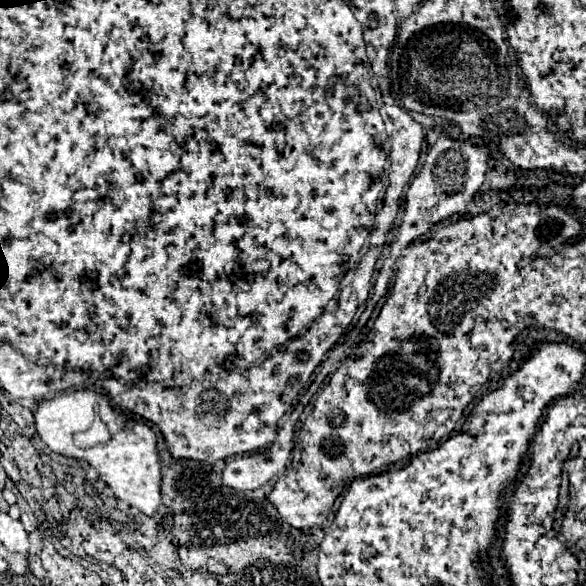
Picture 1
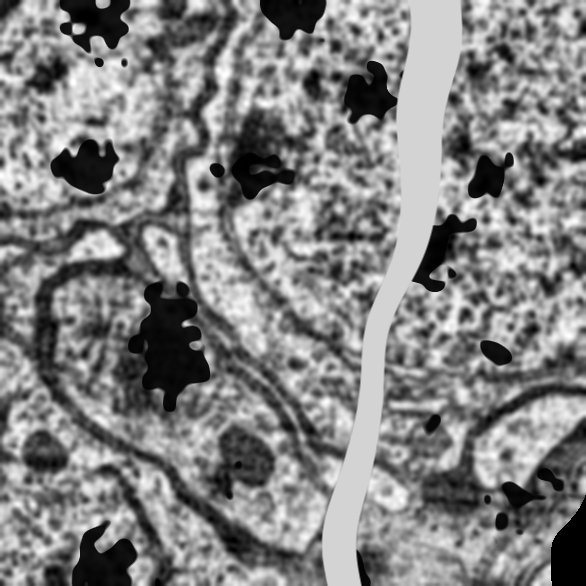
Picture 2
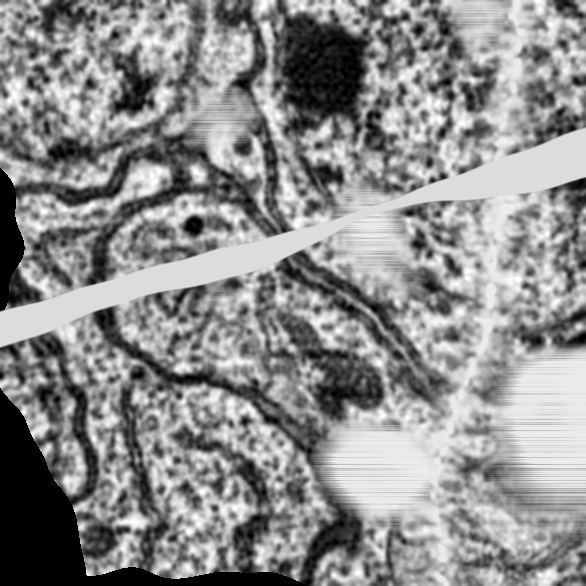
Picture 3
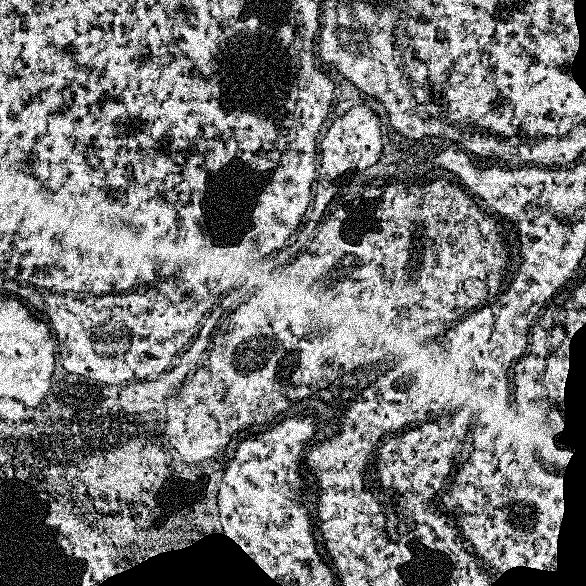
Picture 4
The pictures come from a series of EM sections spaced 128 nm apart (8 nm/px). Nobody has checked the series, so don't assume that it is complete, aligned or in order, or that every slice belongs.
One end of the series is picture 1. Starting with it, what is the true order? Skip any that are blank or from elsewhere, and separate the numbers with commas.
1, 4, 3, 2

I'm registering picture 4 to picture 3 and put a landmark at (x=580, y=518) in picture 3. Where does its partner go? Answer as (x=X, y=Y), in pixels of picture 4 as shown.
(x=33, y=474)

